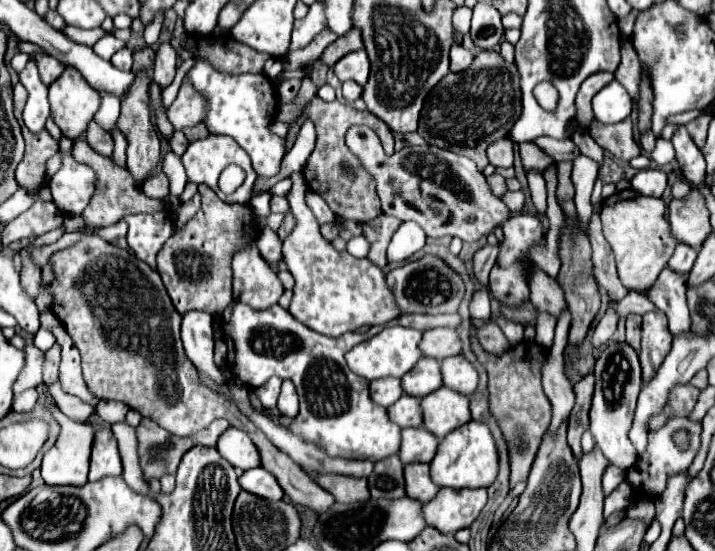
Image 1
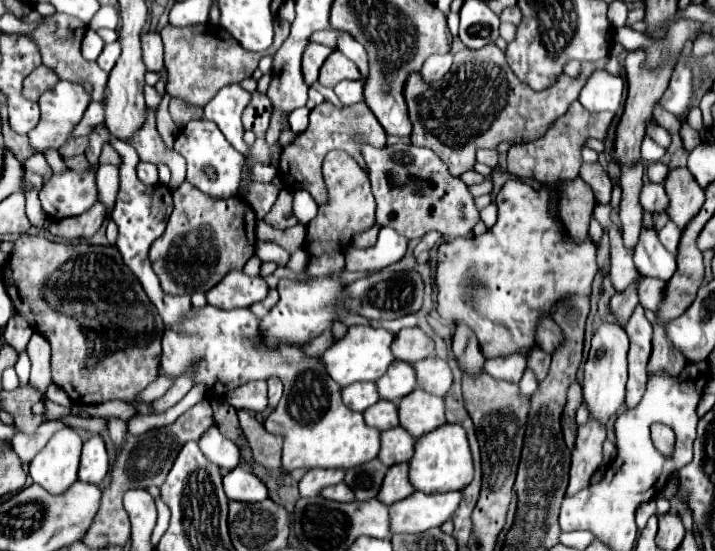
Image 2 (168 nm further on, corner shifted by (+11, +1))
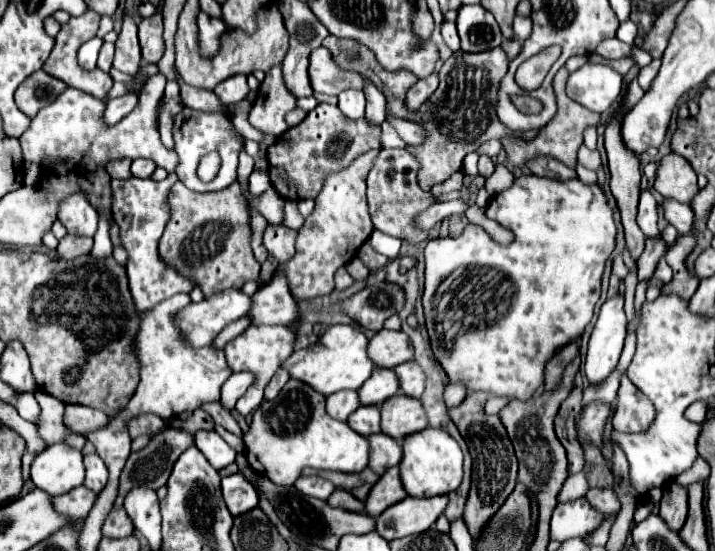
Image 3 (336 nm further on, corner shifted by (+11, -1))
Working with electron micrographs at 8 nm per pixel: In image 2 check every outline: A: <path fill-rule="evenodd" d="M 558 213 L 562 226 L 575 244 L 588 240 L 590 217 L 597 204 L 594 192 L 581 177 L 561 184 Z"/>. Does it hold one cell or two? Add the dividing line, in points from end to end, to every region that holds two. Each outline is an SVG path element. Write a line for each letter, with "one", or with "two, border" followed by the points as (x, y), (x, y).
A: one

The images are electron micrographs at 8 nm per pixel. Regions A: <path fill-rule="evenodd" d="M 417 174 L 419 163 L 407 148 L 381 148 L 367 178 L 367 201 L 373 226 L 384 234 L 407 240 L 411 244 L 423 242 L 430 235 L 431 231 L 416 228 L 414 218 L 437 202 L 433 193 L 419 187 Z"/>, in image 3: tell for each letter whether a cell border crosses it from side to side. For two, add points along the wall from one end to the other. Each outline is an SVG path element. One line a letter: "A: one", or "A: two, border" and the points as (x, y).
A: one

